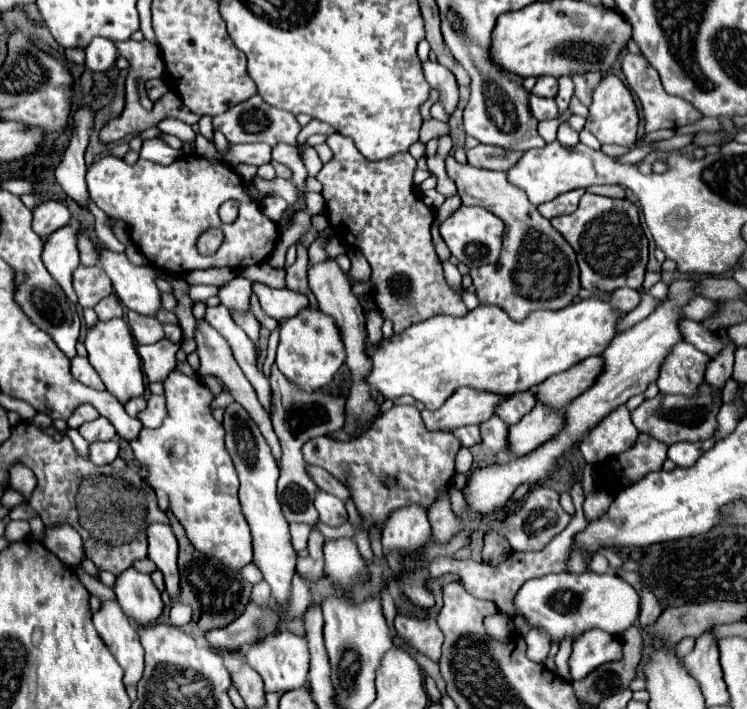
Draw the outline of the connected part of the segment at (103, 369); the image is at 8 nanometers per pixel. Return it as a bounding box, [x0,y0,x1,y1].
[84,319,146,405]

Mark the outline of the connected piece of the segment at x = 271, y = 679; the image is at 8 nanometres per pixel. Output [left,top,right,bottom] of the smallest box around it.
[246,631,308,693]

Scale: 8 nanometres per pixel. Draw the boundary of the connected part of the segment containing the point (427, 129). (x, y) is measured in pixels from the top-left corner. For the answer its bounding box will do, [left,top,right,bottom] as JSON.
[420,119,450,143]

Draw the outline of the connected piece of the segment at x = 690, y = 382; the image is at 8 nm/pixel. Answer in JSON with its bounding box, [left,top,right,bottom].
[656,341,710,393]

